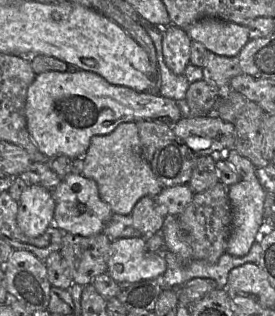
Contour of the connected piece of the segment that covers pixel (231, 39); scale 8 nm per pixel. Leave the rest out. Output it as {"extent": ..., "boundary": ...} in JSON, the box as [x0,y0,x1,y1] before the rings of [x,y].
{"extent":[184,17,250,57],"boundary":[[[211,17],[200,19],[184,30],[209,52],[226,57],[238,56],[250,40],[248,26]]]}

